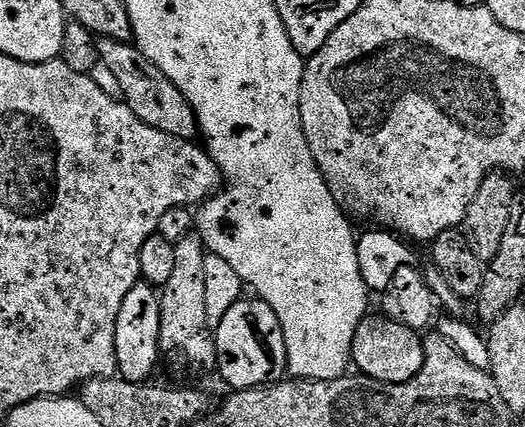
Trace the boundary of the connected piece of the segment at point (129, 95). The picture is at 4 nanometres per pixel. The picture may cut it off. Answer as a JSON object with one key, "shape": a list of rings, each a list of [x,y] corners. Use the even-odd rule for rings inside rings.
{"shape":[[[102,38],[99,60],[113,75],[117,75],[122,100],[141,119],[141,123],[149,123],[149,127],[157,127],[157,131],[165,131],[165,135],[177,135],[177,139],[192,140],[199,133],[199,120],[195,118],[189,99],[181,95],[179,88],[159,70],[159,68],[139,50],[138,45],[125,41],[114,41]]]}

